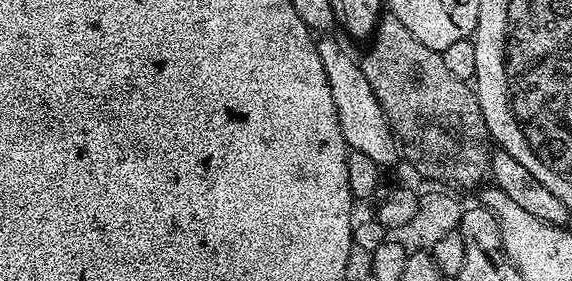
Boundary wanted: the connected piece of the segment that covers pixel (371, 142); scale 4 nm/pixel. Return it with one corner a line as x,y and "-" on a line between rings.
323,35
318,38
315,50
321,55
321,67
325,67
325,79
329,79
329,91
333,94
333,107
337,107
337,119
341,123
341,135
347,140
348,149
356,149
369,155
373,163
387,167
397,161
397,142
369,87
369,79
359,69
359,61
351,58
333,38

